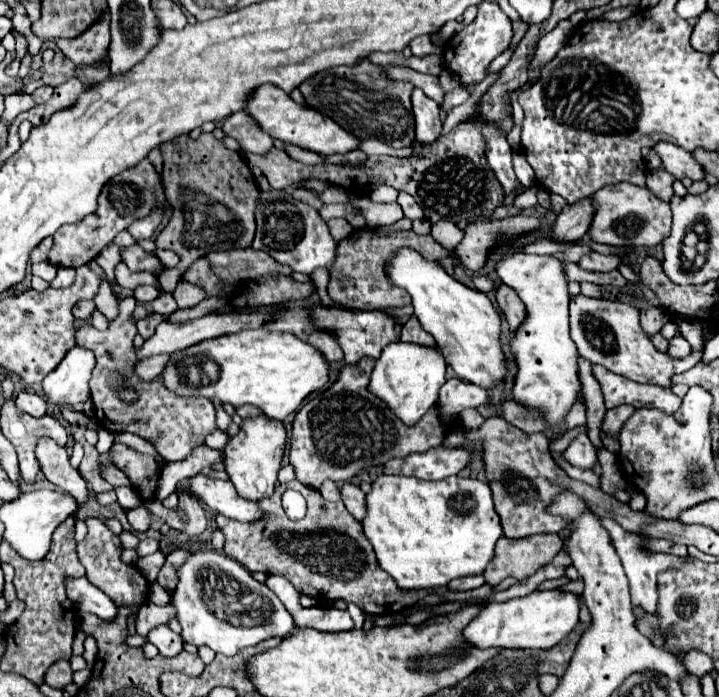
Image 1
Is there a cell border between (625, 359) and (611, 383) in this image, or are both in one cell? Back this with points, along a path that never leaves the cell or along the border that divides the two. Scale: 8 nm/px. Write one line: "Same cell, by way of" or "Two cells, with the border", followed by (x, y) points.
Two cells, with the border (593, 365), (602, 365), (610, 370), (610, 372), (625, 376), (628, 380), (633, 380), (635, 383), (671, 388)

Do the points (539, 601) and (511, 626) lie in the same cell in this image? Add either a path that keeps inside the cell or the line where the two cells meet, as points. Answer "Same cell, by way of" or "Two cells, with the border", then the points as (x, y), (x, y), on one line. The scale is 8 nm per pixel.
Same cell, by way of (514, 624)

